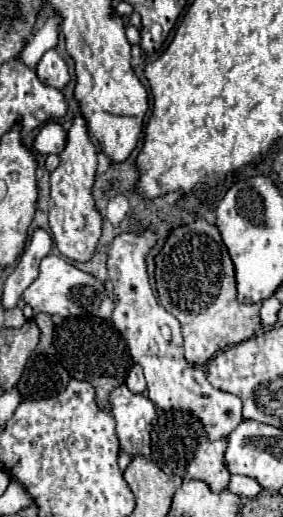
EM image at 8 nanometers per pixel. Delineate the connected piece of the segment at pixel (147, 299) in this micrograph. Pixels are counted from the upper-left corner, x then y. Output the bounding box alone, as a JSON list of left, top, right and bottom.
[107,232,243,440]

